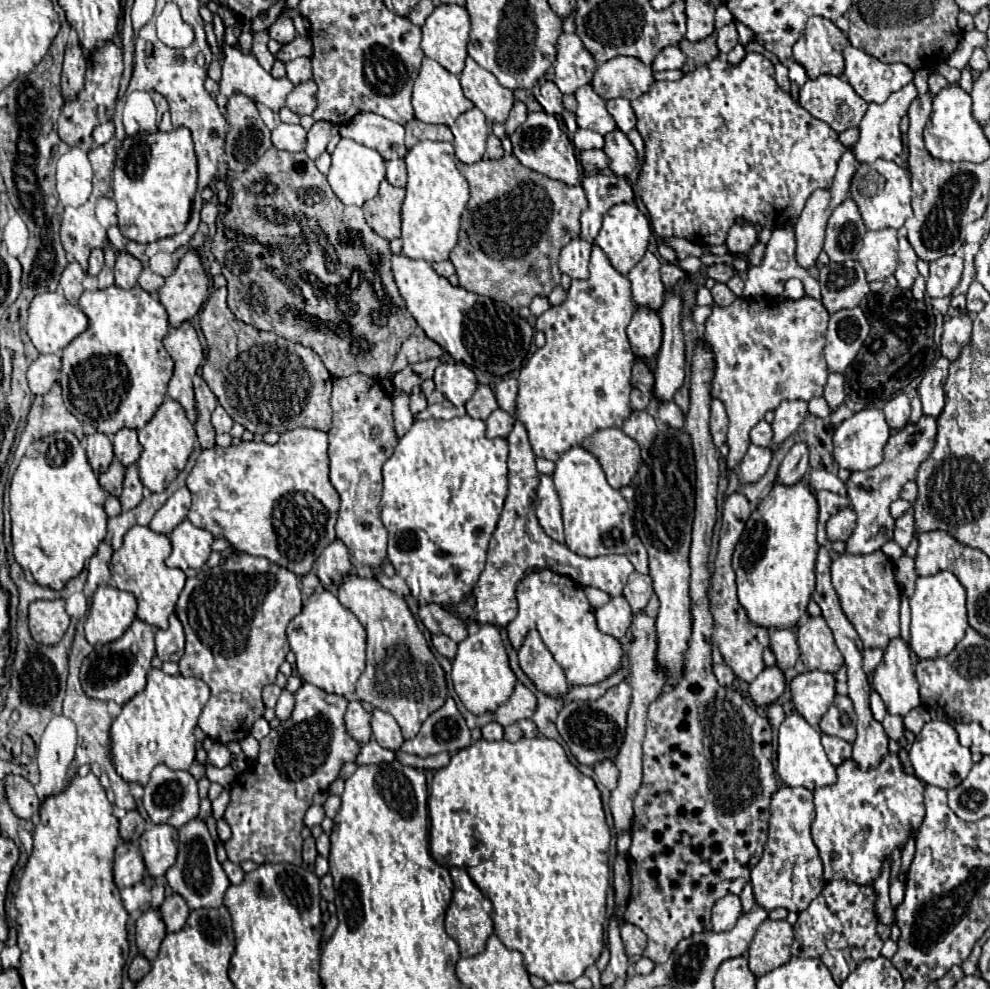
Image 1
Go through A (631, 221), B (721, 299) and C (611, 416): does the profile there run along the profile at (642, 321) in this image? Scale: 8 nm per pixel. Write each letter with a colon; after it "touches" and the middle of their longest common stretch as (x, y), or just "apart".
A: apart
B: apart
C: touches (627, 335)

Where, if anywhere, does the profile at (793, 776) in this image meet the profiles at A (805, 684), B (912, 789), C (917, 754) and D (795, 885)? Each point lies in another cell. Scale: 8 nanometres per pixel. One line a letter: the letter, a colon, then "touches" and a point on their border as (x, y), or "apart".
A: touches (805, 719)
B: touches (829, 785)
C: apart
D: touches (797, 786)

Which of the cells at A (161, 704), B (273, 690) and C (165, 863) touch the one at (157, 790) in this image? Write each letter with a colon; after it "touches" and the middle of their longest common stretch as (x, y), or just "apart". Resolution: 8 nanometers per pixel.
A: touches (164, 765)
B: apart
C: touches (165, 823)

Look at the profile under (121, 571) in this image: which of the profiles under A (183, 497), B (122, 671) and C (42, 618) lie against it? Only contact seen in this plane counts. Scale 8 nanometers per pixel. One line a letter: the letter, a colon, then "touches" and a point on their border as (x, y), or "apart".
A: touches (156, 532)
B: touches (146, 622)
C: apart

